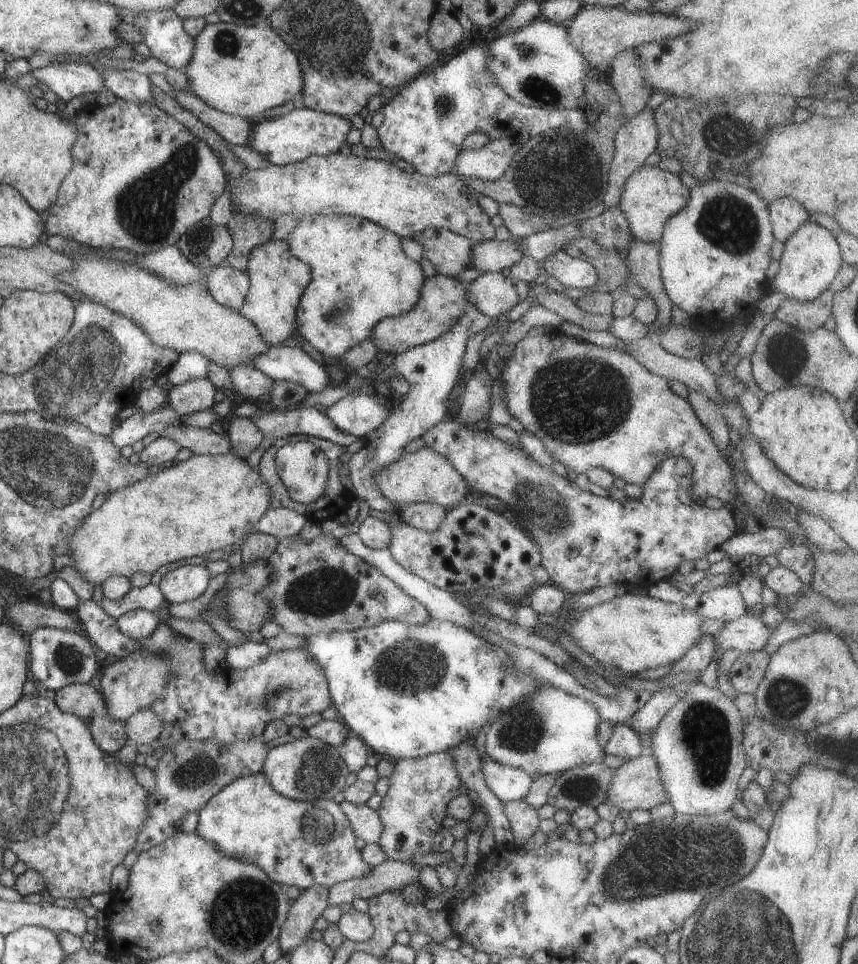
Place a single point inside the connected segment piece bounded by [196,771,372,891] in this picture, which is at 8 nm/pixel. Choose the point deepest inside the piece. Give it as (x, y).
(298, 843)

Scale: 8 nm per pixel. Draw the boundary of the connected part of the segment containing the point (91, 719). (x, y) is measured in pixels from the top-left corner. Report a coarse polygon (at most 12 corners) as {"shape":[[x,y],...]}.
{"shape":[[89,683],[55,693],[58,708],[81,718],[102,752],[128,743],[125,722],[108,714]]}

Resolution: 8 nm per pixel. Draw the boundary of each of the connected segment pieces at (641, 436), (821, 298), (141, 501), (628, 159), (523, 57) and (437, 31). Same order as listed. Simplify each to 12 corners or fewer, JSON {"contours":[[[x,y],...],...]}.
{"contours":[[[526,334],[499,375],[553,460],[692,498],[732,467],[687,399],[620,350]],[[828,288],[808,302],[786,297],[774,318],[816,330],[830,318]],[[194,454],[72,532],[93,587],[242,541],[272,492]],[[654,109],[621,123],[600,210],[619,206],[624,183],[658,146]],[[546,18],[492,40],[486,62],[512,100],[582,108],[597,75]],[[438,8],[428,40],[440,54],[458,45],[462,26],[453,11]]]}

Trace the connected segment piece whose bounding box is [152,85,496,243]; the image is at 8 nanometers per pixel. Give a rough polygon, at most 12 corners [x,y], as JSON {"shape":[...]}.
{"shape":[[154,85],[158,108],[220,156],[232,210],[352,215],[402,239],[496,228],[455,171],[310,155],[250,170]]}

